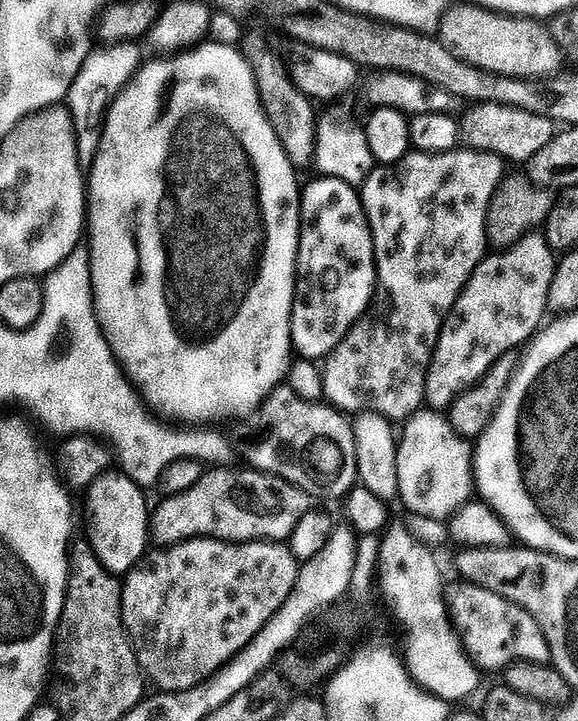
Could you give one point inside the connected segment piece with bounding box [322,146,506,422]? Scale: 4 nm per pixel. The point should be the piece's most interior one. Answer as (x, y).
(428, 213)

